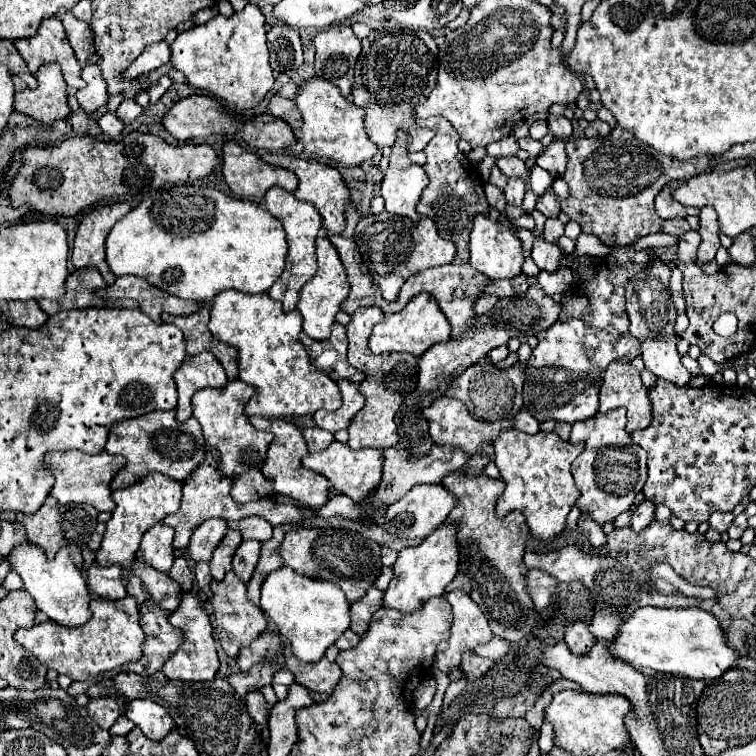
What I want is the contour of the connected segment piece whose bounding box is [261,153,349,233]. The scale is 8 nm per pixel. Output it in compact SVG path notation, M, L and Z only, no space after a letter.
M267 153L261 157L265 163L271 163L275 167L285 167L289 171L293 171L299 179L299 185L295 189L295 197L297 199L303 199L303 201L309 201L317 207L317 211L321 213L323 217L323 227L329 231L329 233L341 233L345 229L345 203L347 203L347 197L349 197L349 191L343 183L343 177L341 173L331 167L331 165L325 165L325 163L319 163L319 161L305 161L305 159L299 159L299 157L291 157L291 155L281 155L281 153Z

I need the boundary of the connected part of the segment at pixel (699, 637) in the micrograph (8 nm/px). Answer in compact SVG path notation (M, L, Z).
M639 607L627 621L621 623L613 643L605 643L611 657L621 659L635 669L653 669L659 673L683 675L689 679L713 681L727 669L735 667L737 651L729 649L723 637L723 629L717 619L703 609L659 609Z

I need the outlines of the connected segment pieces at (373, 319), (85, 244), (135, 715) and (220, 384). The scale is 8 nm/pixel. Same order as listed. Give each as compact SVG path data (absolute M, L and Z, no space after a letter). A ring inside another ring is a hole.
M365 307L359 309L355 315L351 315L351 323L347 325L347 337L349 337L349 365L361 369L365 373L365 381L359 383L359 393L365 397L365 407L351 419L349 425L349 447L361 449L361 447L375 447L375 449L387 449L393 447L399 439L397 425L393 421L395 413L399 411L401 401L405 395L413 393L417 385L417 359L409 353L389 353L389 355L373 355L367 347L367 339L373 331L373 327L383 321L383 311L379 307Z
M121 201L121 203L113 203L113 205L95 207L83 215L77 235L75 235L73 253L71 253L71 261L77 269L87 267L87 265L97 267L107 285L111 285L117 279L111 273L109 265L105 263L105 237L109 235L111 227L129 209L131 209L131 203Z
M149 699L129 701L125 717L131 719L143 731L143 735L153 741L161 741L175 727L169 713L159 703Z
M203 351L199 355L187 355L173 377L179 391L177 419L187 419L191 415L191 397L195 391L205 387L223 389L229 381L223 367L209 351Z

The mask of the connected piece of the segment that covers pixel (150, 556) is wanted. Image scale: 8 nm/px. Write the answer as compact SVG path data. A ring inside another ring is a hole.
M159 521L143 535L143 539L139 543L137 557L143 559L153 569L167 573L175 561L171 541L173 541L173 529Z

